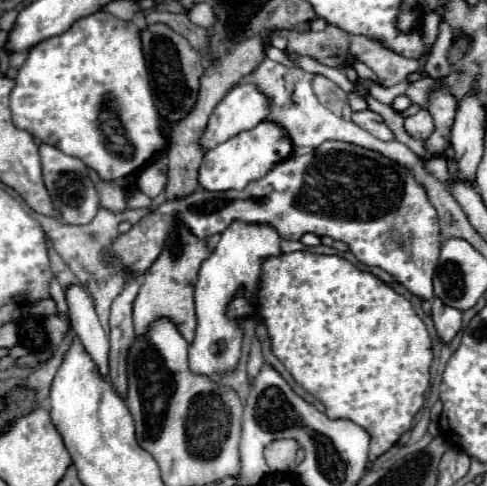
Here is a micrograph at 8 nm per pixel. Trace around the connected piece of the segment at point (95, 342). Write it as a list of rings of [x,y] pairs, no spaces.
[[[69,284],[65,292],[65,300],[69,306],[69,322],[73,332],[81,338],[83,346],[99,366],[99,372],[107,376],[109,374],[109,362],[107,362],[109,340],[95,314],[95,304],[91,296],[85,292],[83,286]]]

